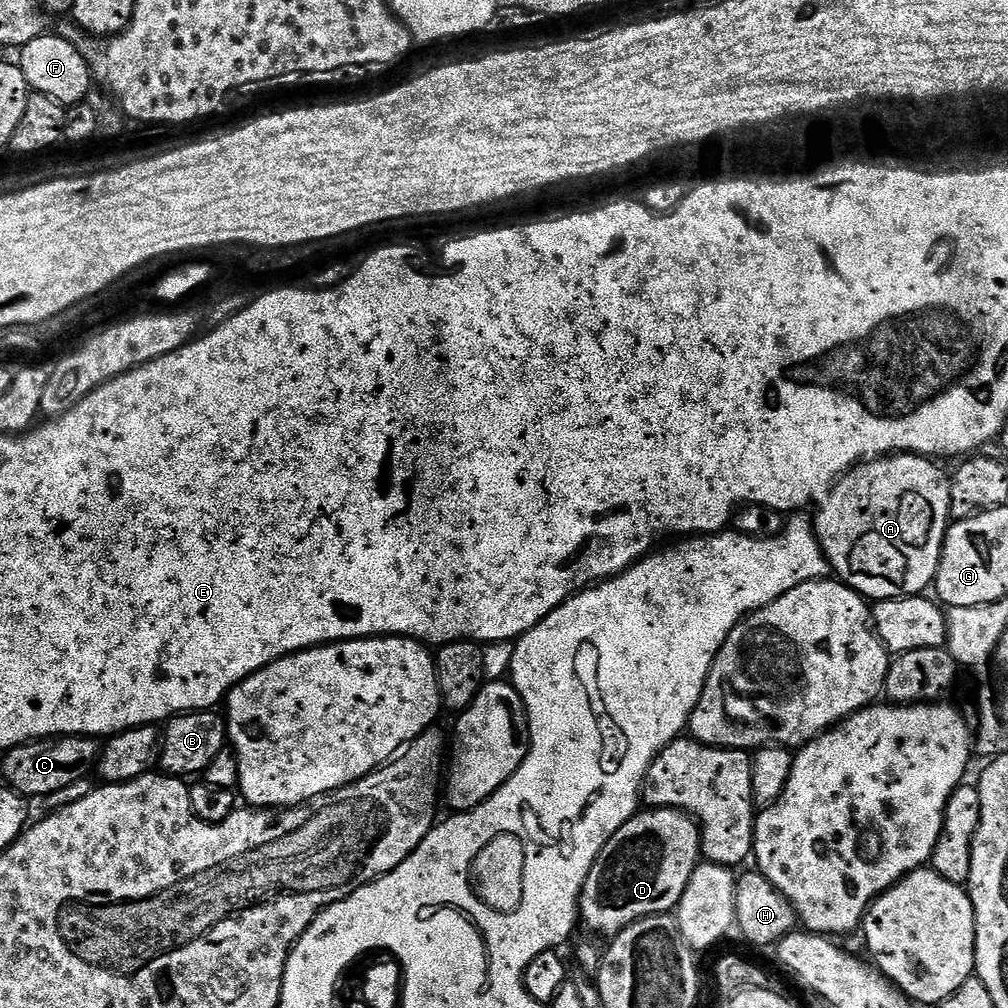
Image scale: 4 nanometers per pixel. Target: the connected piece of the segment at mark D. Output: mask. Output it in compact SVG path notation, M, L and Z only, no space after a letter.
M654 808L651 810L637 811L631 816L606 842L602 854L594 862L590 874L586 878L586 886L580 895L580 920L597 937L611 938L617 936L623 928L629 928L635 920L647 916L668 914L680 903L682 894L690 882L690 874L694 874L696 865L701 863L700 851L700 825L678 808Z

